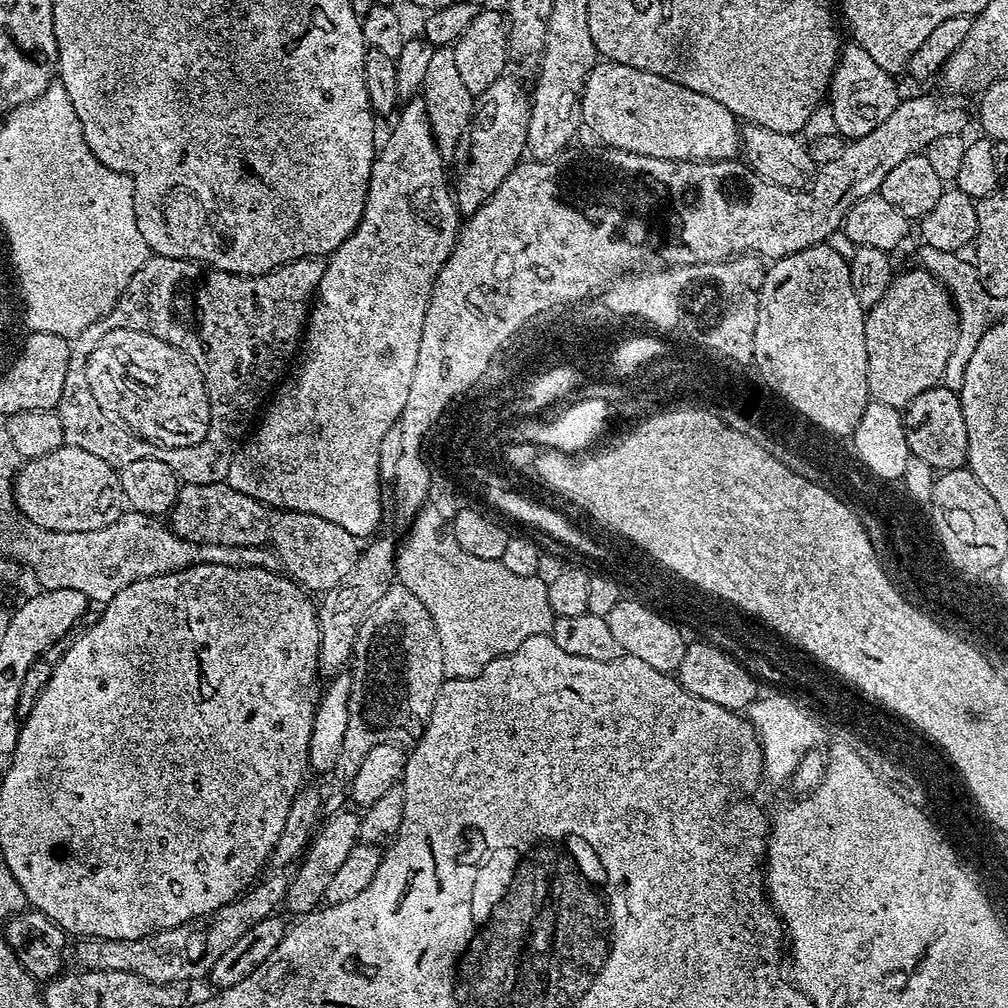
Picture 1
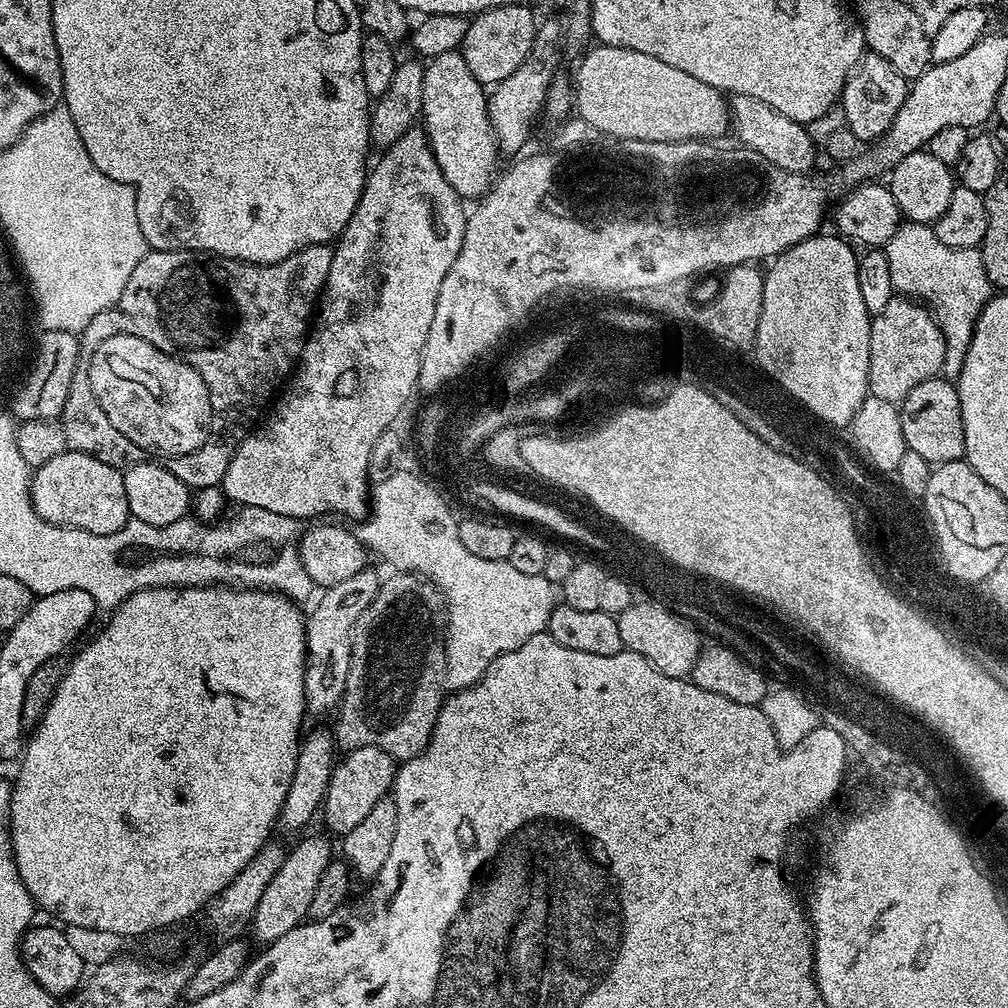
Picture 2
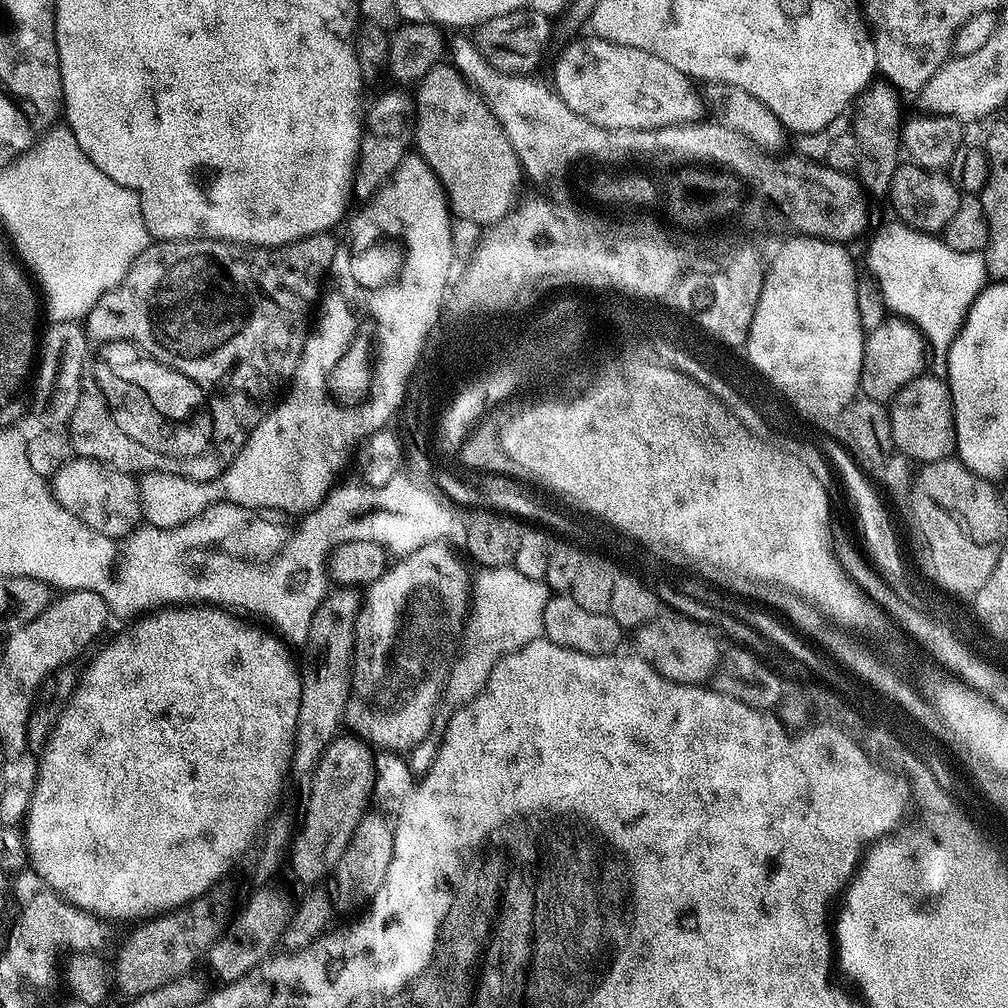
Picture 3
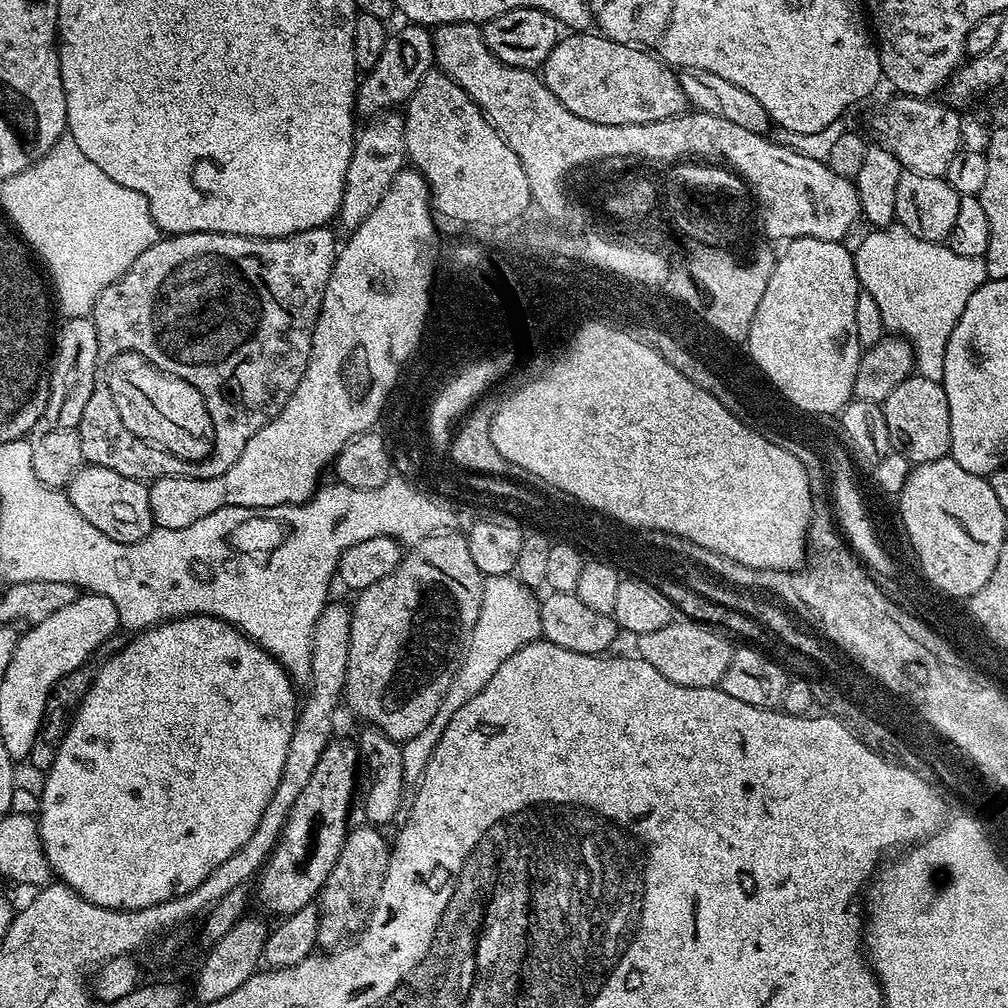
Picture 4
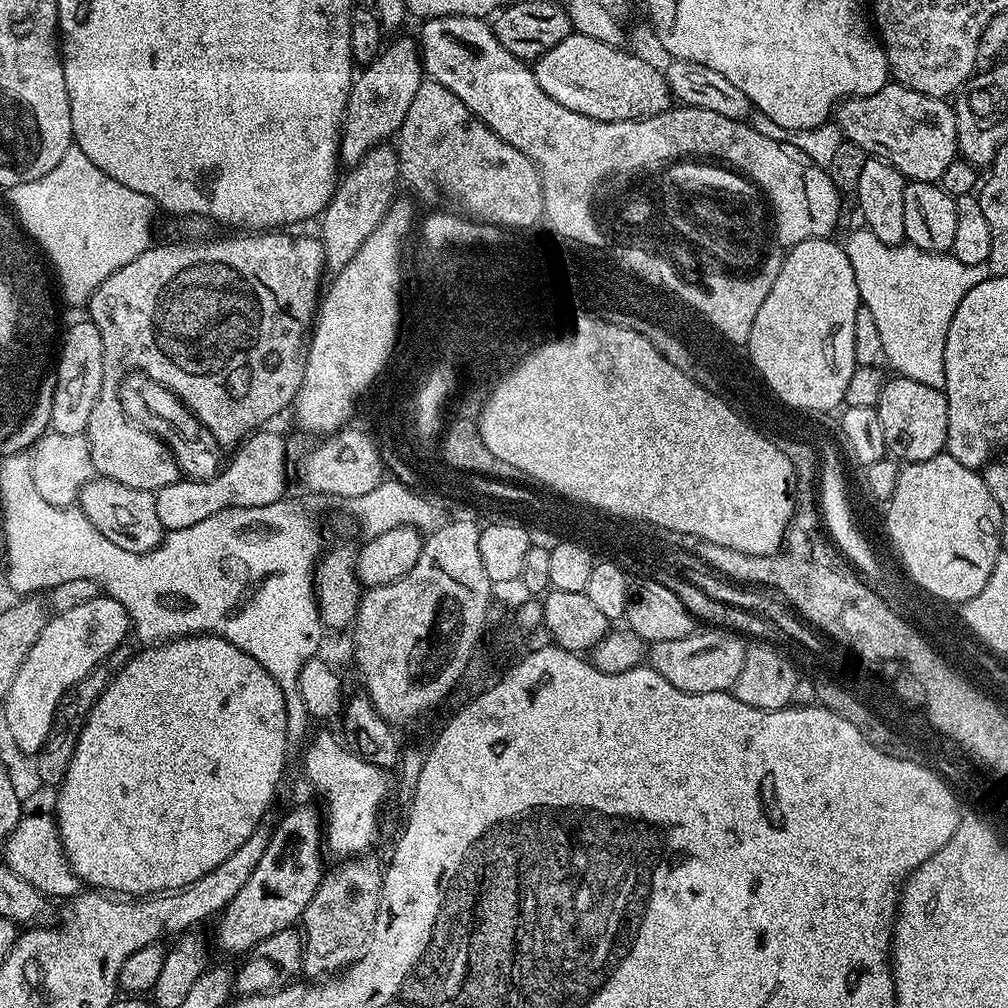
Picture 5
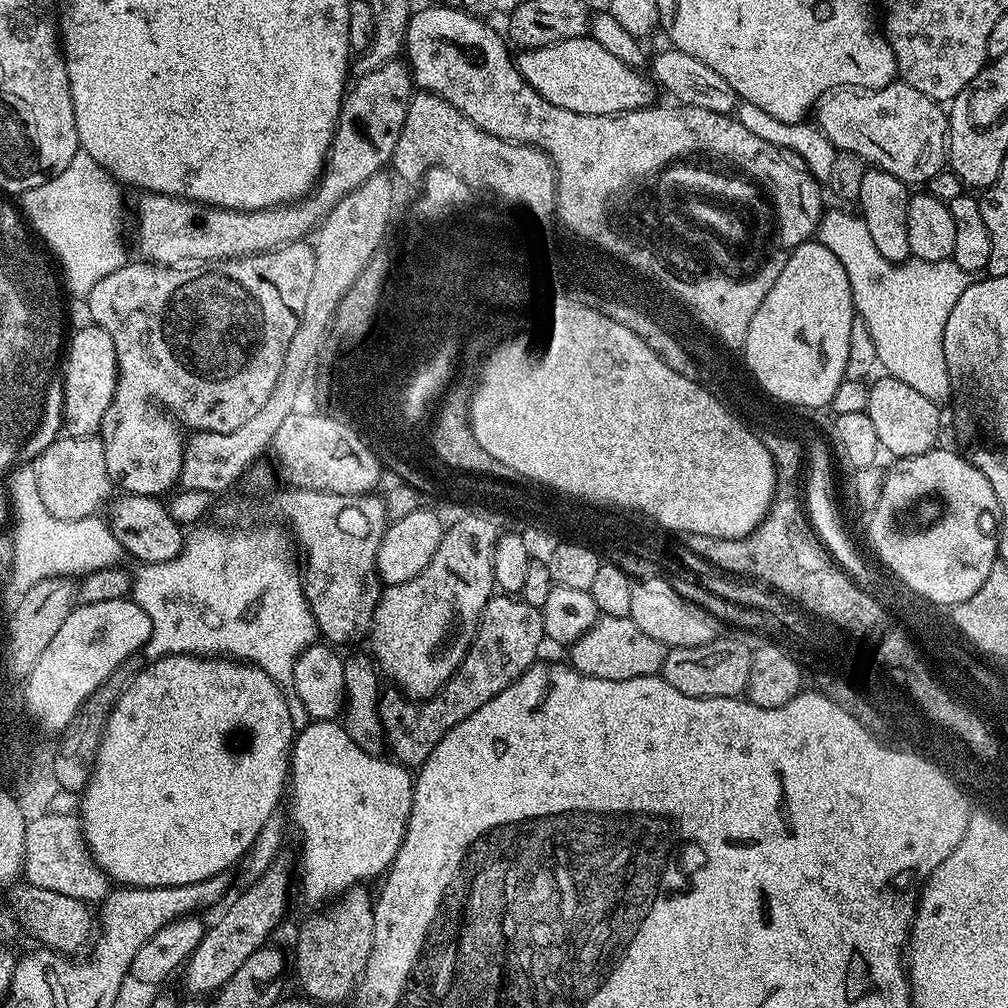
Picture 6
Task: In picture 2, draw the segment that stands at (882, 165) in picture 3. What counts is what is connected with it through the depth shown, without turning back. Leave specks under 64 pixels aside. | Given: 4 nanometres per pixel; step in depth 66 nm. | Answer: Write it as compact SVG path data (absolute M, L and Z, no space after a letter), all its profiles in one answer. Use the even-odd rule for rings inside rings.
M865 54L860 59L855 72L848 77L848 83L844 85L844 92L838 101L845 125L856 135L857 141L873 142L890 130L891 123L908 94L909 85L909 81L898 74L890 62L886 62L886 58Z

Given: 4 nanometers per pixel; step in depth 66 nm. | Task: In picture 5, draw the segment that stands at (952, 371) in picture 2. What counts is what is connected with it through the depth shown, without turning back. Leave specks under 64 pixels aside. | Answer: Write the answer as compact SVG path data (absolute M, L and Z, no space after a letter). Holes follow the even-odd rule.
M871 238L852 240L849 244L845 243L843 249L850 258L850 266L854 266L854 282L858 282L860 303L870 310L878 326L878 334L882 337L883 359L889 360L899 375L914 382L922 382L922 386L943 389L946 378L946 334L950 330L954 310L958 310L962 298L966 298L966 294L970 294L978 282L988 279L988 265L966 266L966 262L958 262L958 258L946 252L927 252L907 242L893 246Z

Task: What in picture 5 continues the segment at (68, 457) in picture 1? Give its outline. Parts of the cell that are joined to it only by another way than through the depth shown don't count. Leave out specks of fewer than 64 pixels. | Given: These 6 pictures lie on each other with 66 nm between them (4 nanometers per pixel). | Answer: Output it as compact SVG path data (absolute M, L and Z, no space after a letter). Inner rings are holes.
M93 478L80 492L78 508L99 532L114 542L114 546L122 546L122 550L146 553L164 541L166 529L158 516L156 497L146 490L134 490L134 486L122 486L122 482Z

